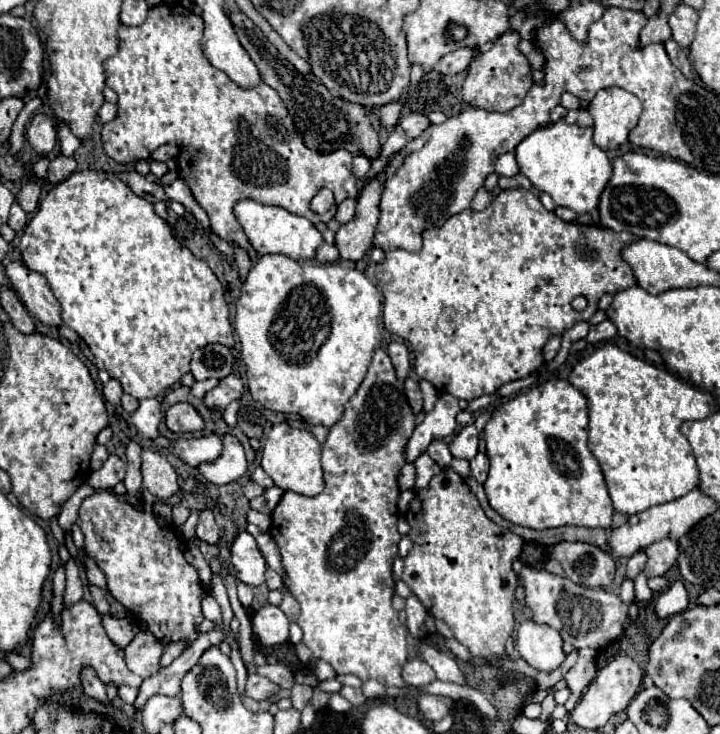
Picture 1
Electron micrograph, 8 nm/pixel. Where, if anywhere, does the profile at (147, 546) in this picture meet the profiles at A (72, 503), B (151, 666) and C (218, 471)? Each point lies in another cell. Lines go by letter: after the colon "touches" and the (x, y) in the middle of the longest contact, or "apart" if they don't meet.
A: touches (80, 505)
B: touches (154, 635)
C: apart

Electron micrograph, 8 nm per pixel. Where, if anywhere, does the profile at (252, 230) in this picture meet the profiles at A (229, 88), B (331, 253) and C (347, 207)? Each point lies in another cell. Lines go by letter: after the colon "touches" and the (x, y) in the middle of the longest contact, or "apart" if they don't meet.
A: touches (263, 204)
B: touches (318, 249)
C: apart

